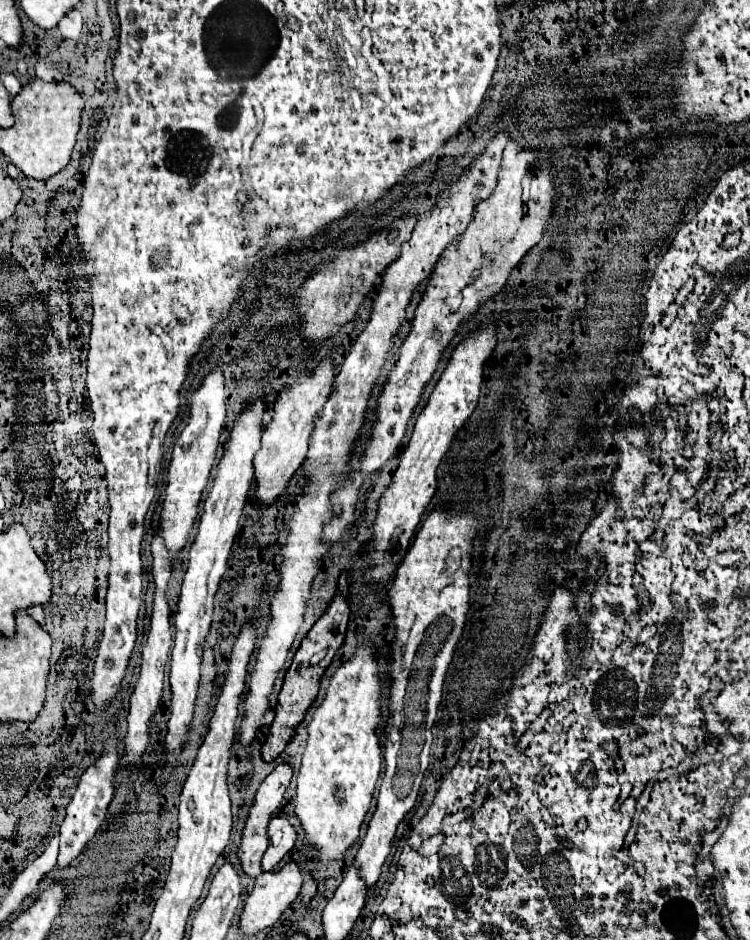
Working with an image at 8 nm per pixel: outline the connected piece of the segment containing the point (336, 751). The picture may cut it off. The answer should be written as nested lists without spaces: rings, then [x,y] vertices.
[[[360,646],[356,656],[344,662],[326,692],[326,700],[314,712],[314,718],[308,726],[308,744],[302,756],[302,768],[298,772],[298,786],[294,798],[294,812],[300,820],[300,826],[306,832],[308,844],[316,848],[316,860],[322,866],[328,866],[336,860],[344,860],[346,850],[352,848],[360,838],[360,826],[370,810],[370,802],[376,790],[380,766],[382,766],[382,750],[378,742],[376,726],[380,722],[380,678],[378,678],[378,658],[372,656],[372,648]]]

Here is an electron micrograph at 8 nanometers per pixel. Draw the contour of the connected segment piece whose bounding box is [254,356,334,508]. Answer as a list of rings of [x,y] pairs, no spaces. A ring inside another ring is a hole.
[[[326,356],[318,360],[318,366],[310,376],[296,376],[294,384],[280,394],[278,402],[274,404],[274,418],[270,426],[262,432],[262,446],[254,456],[254,486],[256,486],[254,500],[258,506],[266,508],[274,504],[286,490],[296,470],[302,466],[314,430],[314,422],[320,416],[332,392],[332,384],[334,384],[334,360]]]

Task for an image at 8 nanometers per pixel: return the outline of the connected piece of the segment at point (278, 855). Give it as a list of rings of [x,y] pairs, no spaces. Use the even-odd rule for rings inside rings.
[[[272,818],[268,824],[268,850],[262,856],[262,870],[272,872],[276,864],[294,848],[296,830],[288,818]]]

